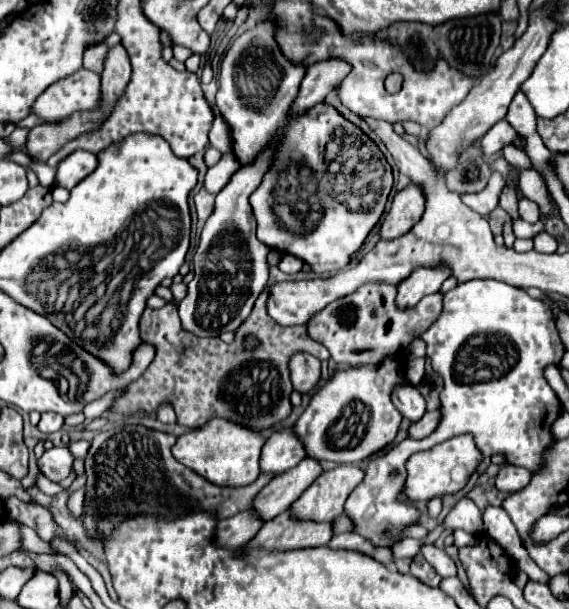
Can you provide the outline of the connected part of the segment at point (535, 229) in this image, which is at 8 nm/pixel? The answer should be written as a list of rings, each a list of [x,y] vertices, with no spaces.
[[[517,220],[516,222],[513,222],[513,230],[516,237],[521,239],[532,239],[538,233],[545,231],[545,227],[541,220],[535,224]]]

